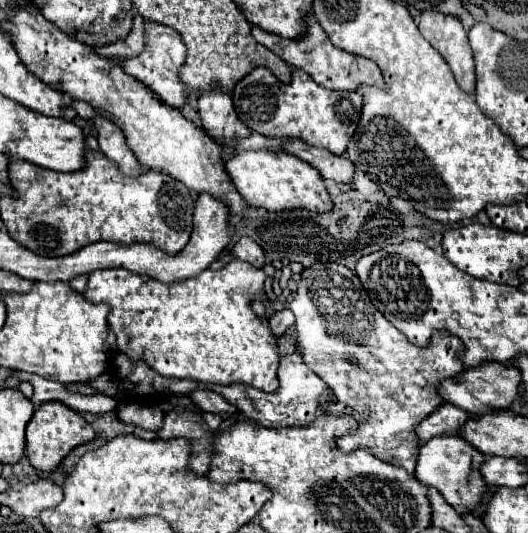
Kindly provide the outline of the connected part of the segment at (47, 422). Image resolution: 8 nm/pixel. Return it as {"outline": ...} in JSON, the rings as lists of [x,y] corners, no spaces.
{"outline":[[[45,402],[41,404],[31,422],[27,424],[27,448],[25,448],[25,456],[29,458],[31,466],[35,466],[41,472],[51,472],[55,470],[61,460],[79,444],[91,442],[95,440],[95,432],[89,432],[89,424],[71,408],[67,408],[61,402]]]}

